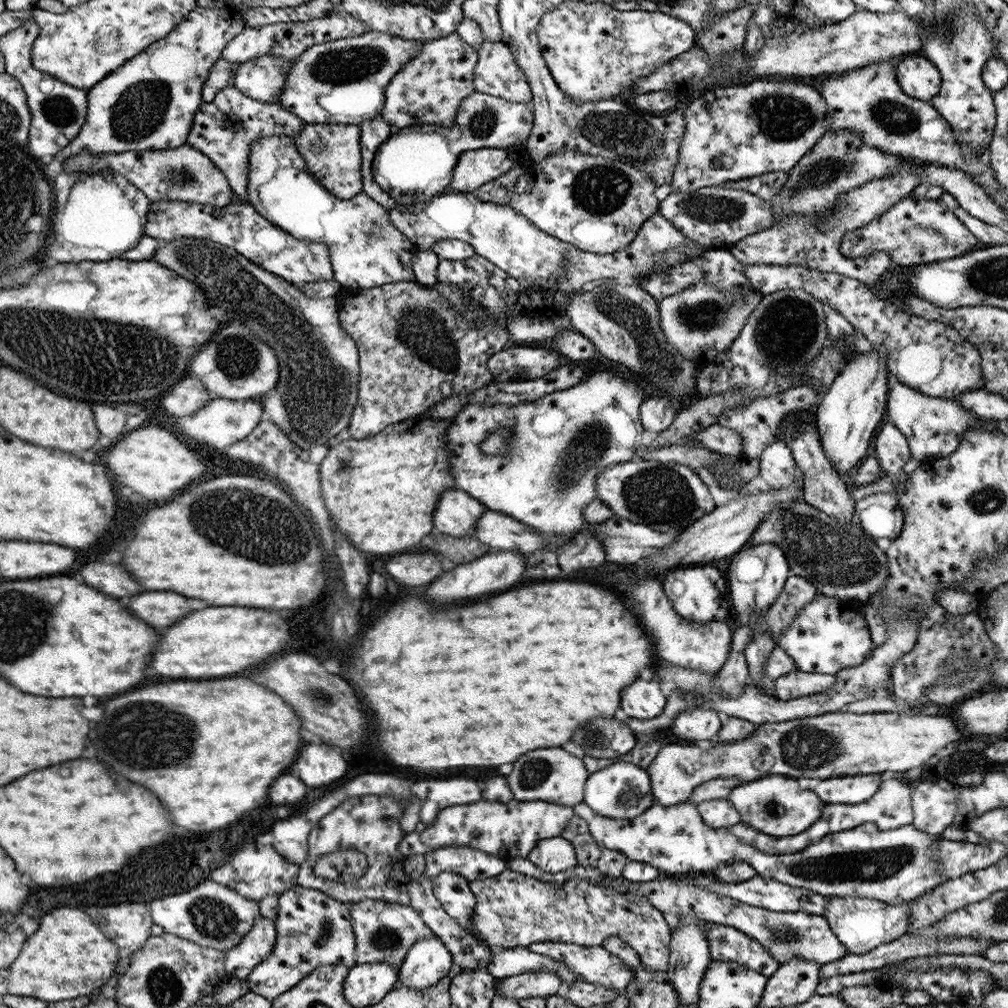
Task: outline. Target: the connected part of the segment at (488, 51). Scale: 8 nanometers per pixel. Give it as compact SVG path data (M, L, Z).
M484 39L478 47L473 85L476 92L491 94L507 101L530 103L532 100L528 79L514 60L510 47L502 40Z

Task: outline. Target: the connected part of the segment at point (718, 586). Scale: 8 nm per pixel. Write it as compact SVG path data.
M712 566L704 568L678 567L668 572L664 578L664 593L672 601L672 607L680 616L693 623L706 623L710 621L724 621L730 610L730 591L727 578L720 574L720 570Z

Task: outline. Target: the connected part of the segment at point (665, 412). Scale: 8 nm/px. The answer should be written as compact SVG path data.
M668 397L646 399L640 406L640 419L642 419L644 430L658 433L666 430L684 406L682 399Z

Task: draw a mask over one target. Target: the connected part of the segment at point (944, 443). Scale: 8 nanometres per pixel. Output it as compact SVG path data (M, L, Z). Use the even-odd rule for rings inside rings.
M892 375L888 380L885 416L906 436L913 458L921 461L950 456L960 445L966 431L972 427L980 427L980 429L988 429L996 433L996 425L993 425L993 422L977 417L969 410L962 408L956 400L922 394L909 386L904 386Z

